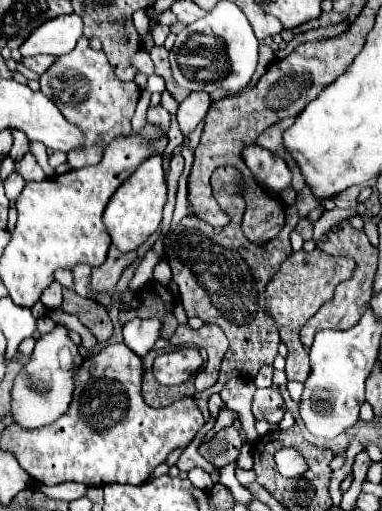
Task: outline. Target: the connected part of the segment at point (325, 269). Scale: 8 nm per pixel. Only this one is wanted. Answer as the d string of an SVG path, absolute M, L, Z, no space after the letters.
M316 248L310 254L300 250L300 252L292 252L292 256L282 264L280 272L270 280L270 284L266 288L268 314L274 316L276 326L280 330L280 338L288 346L288 356L286 356L288 380L304 382L308 378L310 362L308 362L308 352L304 350L304 346L300 342L300 330L320 310L320 306L332 298L336 284L340 284L344 280L344 276L350 276L352 268L354 268L352 260L330 256L330 254L322 252L320 248Z

